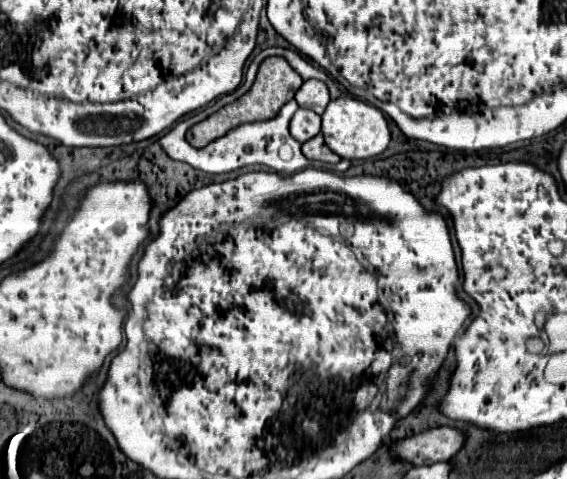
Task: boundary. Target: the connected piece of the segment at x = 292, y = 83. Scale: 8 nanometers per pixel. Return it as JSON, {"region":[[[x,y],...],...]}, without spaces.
{"region":[[[270,56],[266,58],[260,68],[258,68],[258,74],[256,74],[256,80],[252,84],[252,88],[242,96],[238,98],[236,102],[220,108],[218,112],[214,112],[212,116],[208,116],[206,120],[194,124],[188,134],[186,134],[186,140],[194,146],[194,148],[204,148],[208,146],[210,142],[214,142],[216,138],[224,136],[226,132],[230,132],[232,128],[240,126],[240,124],[246,124],[246,122],[256,122],[256,120],[270,120],[274,118],[280,108],[294,98],[296,90],[302,86],[302,78],[296,74],[296,70],[292,70],[292,66],[288,66],[288,62],[280,56]]]}

